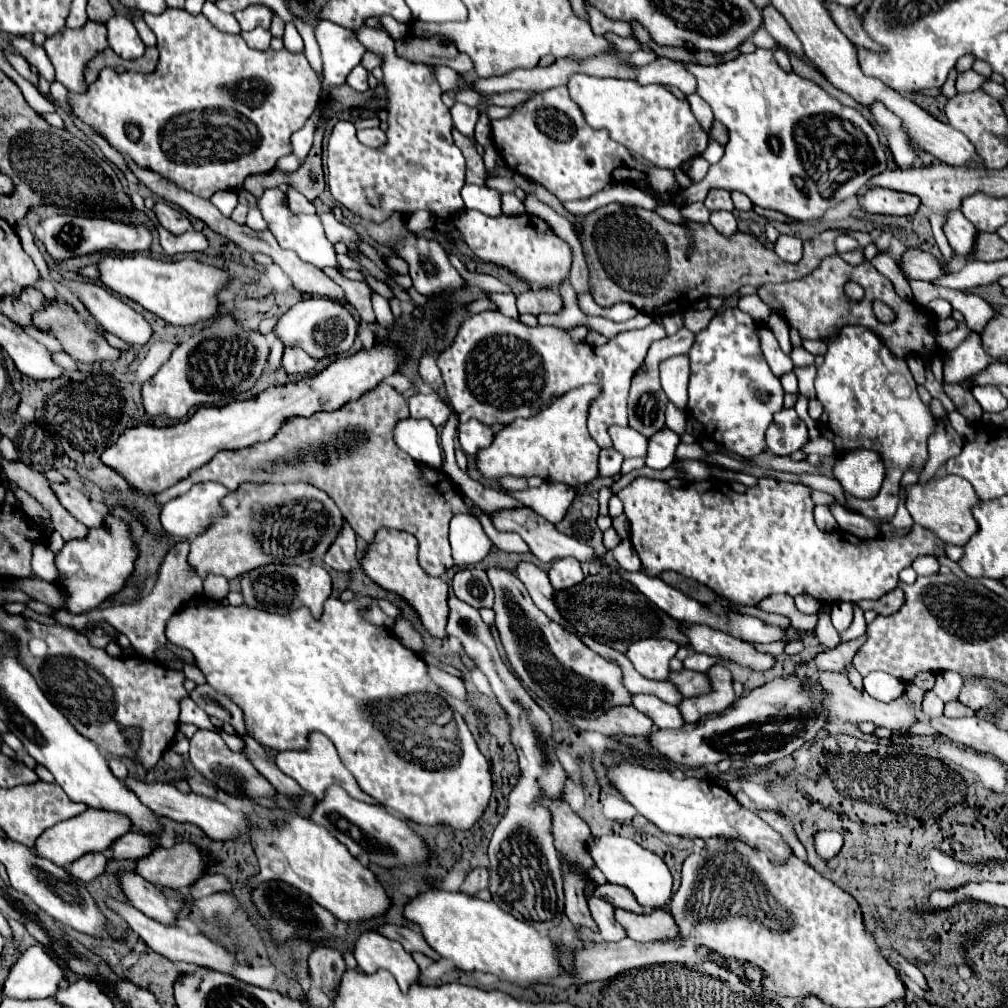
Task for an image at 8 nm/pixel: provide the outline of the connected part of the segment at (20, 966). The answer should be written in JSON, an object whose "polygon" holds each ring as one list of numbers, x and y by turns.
{"polygon":[[35,944,21,954,21,960,11,968,3,986,7,998,49,998,65,980,65,964]]}

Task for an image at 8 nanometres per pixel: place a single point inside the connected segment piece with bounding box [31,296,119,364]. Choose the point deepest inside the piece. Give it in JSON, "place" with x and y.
{"place":[82,343]}

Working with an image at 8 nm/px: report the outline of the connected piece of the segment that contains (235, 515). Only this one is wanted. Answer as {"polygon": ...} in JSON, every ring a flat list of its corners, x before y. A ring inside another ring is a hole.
{"polygon":[[303,482,243,484,237,492,223,498,223,508,227,510,227,516,211,524,205,534,191,540,189,564,201,578,207,574,219,574,233,580,235,576,273,562,307,564,321,558,343,528,343,516,337,504,323,490],[291,490,301,490,301,498,289,498]]}

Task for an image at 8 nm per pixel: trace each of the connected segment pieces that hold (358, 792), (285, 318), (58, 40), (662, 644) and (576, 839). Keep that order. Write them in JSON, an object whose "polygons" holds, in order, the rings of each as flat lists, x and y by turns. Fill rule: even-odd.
{"polygons":[[[311,732,309,734,309,746,305,750,287,750,287,752,277,752,275,754,275,764,279,766,281,772,285,772,287,776,291,776,307,794,313,794,315,798,321,798,323,792,331,786,337,784,341,786,345,792,349,792,349,796,361,800,361,802,369,802,369,804,377,804,371,796,367,796,357,782,353,780,353,774,341,764,335,746,321,734,321,732]],[[309,298,285,312,277,322,273,334,279,336,285,346,299,346,309,356,319,360,331,354,345,354,353,346,357,336,357,320,341,302,335,302,331,298]],[[87,22,83,28,79,30,71,30,71,28,65,28,61,36,51,36,45,40,43,44,51,64,55,66,55,72,57,72,57,82,61,82,69,92,73,94,81,94,81,92,87,92,87,84,85,84,85,66,87,62,103,52,105,48,109,48,109,42,107,42,107,36,105,36,105,26,103,24,97,24,97,22]],[[645,638,637,640,637,644,629,646,629,652,625,654,635,670,651,680,667,680,669,676,669,660,677,652,677,644,673,640,657,640,657,638]],[[543,796,539,804,551,812,553,846,565,856,569,864,583,864,585,868,591,868,593,860,585,850,585,842,591,838,589,826,569,808,563,798]]]}

